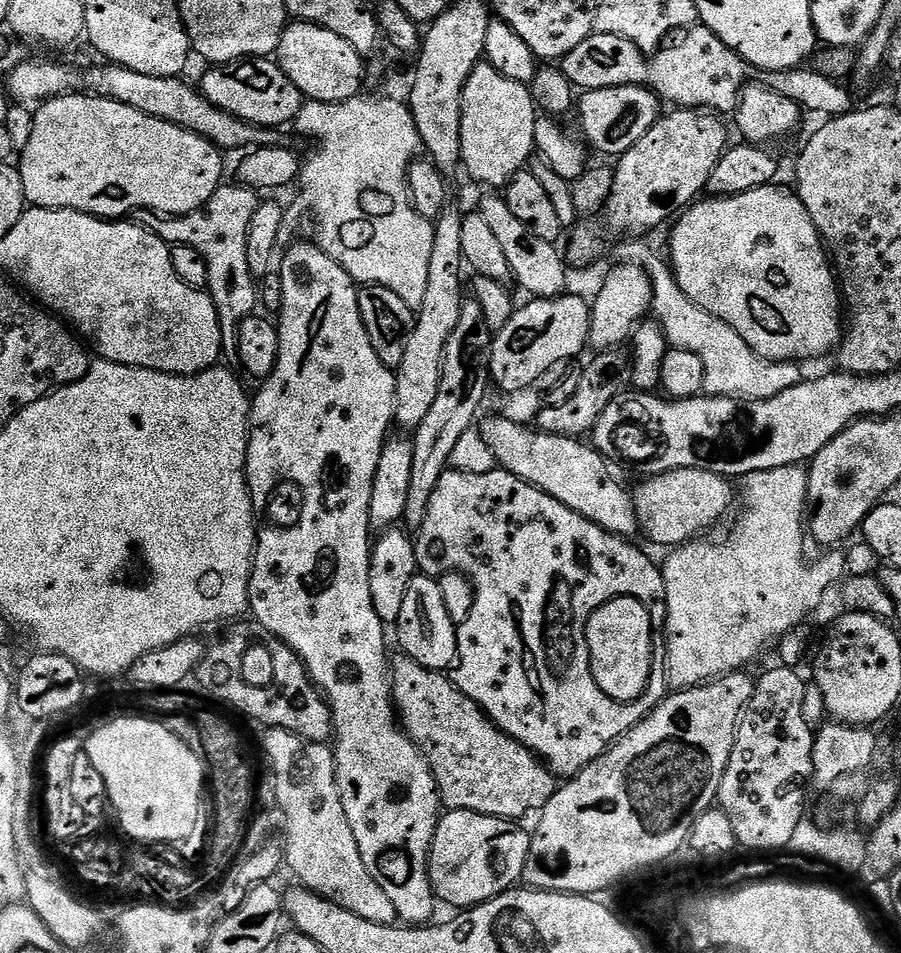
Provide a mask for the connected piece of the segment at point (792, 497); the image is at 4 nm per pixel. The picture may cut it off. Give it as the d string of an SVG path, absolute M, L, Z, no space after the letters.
M791 464L785 468L775 468L769 472L752 472L743 477L738 484L738 496L744 499L744 509L732 528L732 533L725 538L721 544L715 544L708 538L697 538L673 547L668 556L668 561L663 561L662 571L664 574L664 585L666 586L666 626L663 633L668 645L666 646L666 674L668 675L668 687L672 690L683 690L694 688L709 683L719 677L727 676L729 672L738 672L747 669L748 663L767 646L768 643L779 641L788 632L799 629L803 620L819 606L828 592L828 587L845 575L844 556L840 550L828 550L821 560L813 564L804 561L804 540L806 541L806 513L808 510L808 473L801 465Z

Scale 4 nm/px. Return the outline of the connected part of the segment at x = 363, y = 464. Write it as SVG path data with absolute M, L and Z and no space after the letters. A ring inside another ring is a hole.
M296 242L287 249L288 252L284 257L282 255L278 260L278 273L282 284L282 300L281 308L278 313L278 362L274 366L274 370L268 375L267 380L259 385L260 393L253 395L250 400L250 411L248 413L248 492L252 496L252 509L256 511L256 554L252 557L252 577L250 578L250 586L248 587L248 607L250 616L255 623L260 627L265 628L270 634L274 634L286 646L290 646L290 650L294 650L294 654L298 654L300 661L304 663L304 669L308 672L308 677L312 679L316 685L316 691L323 696L324 701L328 704L328 709L332 711L332 731L334 733L334 755L336 758L336 785L338 786L338 794L342 798L342 810L346 810L346 818L350 822L350 830L354 830L354 842L358 842L358 854L362 854L362 862L366 862L366 870L370 870L370 874L374 878L374 882L378 882L378 886L382 886L382 891L390 897L390 902L394 902L394 910L397 917L405 925L408 926L424 926L433 919L436 908L438 909L438 901L436 893L432 890L432 879L428 873L428 855L432 852L432 839L436 833L436 823L439 822L442 815L442 801L440 792L436 789L436 779L428 765L428 759L418 750L417 746L408 737L408 733L398 723L398 713L395 704L392 703L392 677L390 675L390 655L388 656L388 644L384 641L384 632L386 625L380 621L378 614L374 610L374 602L370 598L370 558L372 557L373 541L368 540L368 532L370 533L370 494L374 490L374 474L378 470L378 458L384 449L384 441L389 439L390 432L388 427L393 427L394 417L396 414L396 374L393 369L388 368L382 358L378 358L378 354L374 354L374 346L370 346L370 334L366 334L366 326L362 322L362 314L358 310L358 285L352 276L346 270L342 270L342 266L338 266L338 262L334 262L334 258L330 258L330 254L323 252L320 247L314 242L308 244L300 244Z

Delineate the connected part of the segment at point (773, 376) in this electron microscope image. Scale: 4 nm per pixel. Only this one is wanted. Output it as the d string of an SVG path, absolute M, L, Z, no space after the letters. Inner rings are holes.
M628 238L616 248L616 260L621 264L633 264L644 268L652 283L652 312L660 329L668 340L669 348L690 350L702 358L704 371L704 392L710 396L735 396L742 400L769 400L782 390L790 390L802 379L801 365L796 362L779 364L762 358L742 342L742 338L726 322L714 314L702 310L678 286L676 273L672 271L669 257L663 251L655 252L644 238ZM664 255L664 256L663 256Z

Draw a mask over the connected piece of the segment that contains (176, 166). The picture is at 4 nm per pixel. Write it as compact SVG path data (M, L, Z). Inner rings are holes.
M69 94L56 96L53 100L43 101L35 109L30 142L27 143L24 151L19 153L18 167L22 178L24 199L33 208L68 208L72 212L85 212L88 216L101 218L124 218L127 217L124 216L127 212L135 214L142 208L165 216L185 216L187 212L193 212L201 208L222 186L222 181L225 179L225 177L223 178L224 160L220 156L223 156L221 149L206 138L202 138L190 130L182 130L182 126L174 126L170 122L150 118L146 114L142 114L142 110L134 110L129 104L123 104L117 100L107 100L104 96Z

